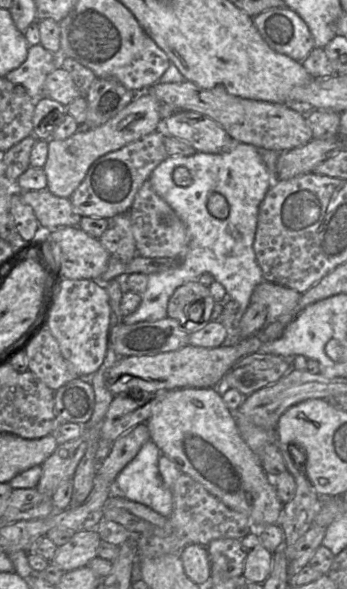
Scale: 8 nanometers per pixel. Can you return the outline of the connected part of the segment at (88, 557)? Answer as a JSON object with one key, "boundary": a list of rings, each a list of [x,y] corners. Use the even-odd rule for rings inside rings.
{"boundary":[[[96,529],[76,531],[70,540],[59,546],[50,563],[64,572],[87,566],[97,557],[97,550],[102,541]]]}

